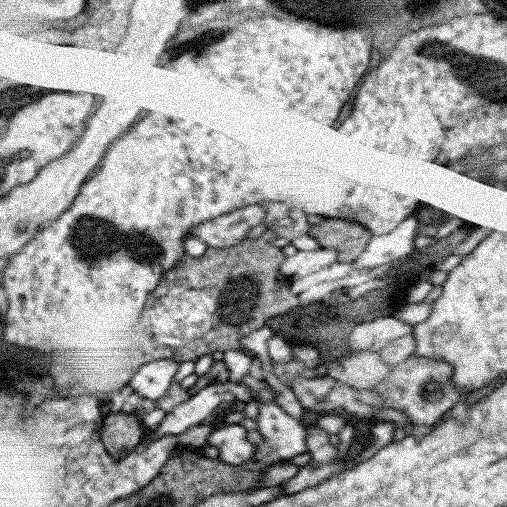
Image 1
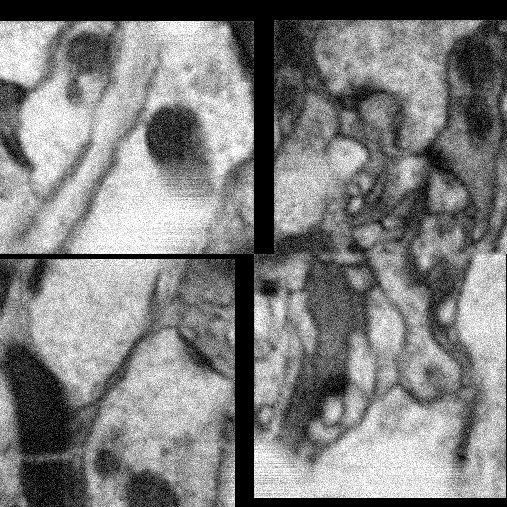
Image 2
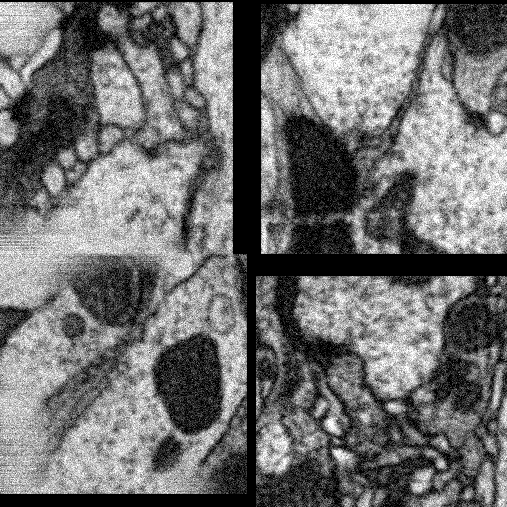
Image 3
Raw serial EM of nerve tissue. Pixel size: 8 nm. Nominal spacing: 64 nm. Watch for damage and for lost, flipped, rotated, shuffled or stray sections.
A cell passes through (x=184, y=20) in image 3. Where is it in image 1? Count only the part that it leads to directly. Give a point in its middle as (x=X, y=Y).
(x=325, y=461)

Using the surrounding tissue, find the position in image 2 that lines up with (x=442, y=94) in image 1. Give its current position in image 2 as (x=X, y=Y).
(x=151, y=452)

